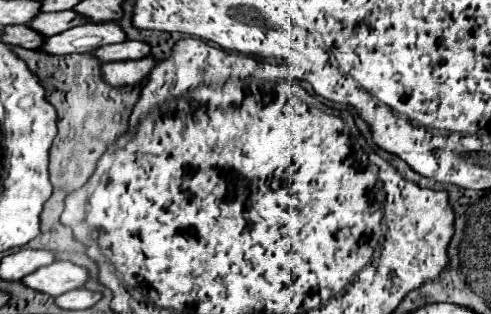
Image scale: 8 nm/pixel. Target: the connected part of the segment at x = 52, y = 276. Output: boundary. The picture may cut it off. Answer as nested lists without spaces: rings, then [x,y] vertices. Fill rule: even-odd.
[[[52,262],[48,266],[38,268],[36,272],[24,276],[22,284],[56,298],[68,290],[84,286],[86,280],[88,280],[88,274],[84,268],[80,268],[72,262]]]

